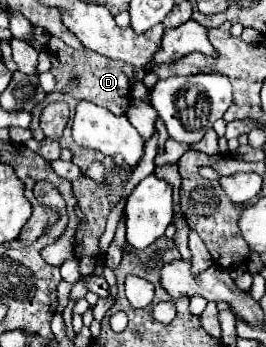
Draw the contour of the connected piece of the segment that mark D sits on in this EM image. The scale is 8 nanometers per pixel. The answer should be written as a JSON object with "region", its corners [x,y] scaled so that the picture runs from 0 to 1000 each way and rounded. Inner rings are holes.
{"region":[[[207,104],[184,121],[184,167],[192,167],[192,213],[207,219],[214,242],[207,242],[207,259],[169,277],[162,300],[237,288],[237,294],[259,300],[259,311],[274,323],[289,294],[327,288],[327,294],[350,294],[365,305],[402,311],[425,329],[470,329],[485,317],[485,305],[492,305],[485,219],[500,207],[492,184],[455,179],[455,173],[395,167],[395,161],[380,161],[365,150],[342,150],[327,138],[320,144],[312,138],[274,144]],[[274,231],[289,231],[289,248],[274,248]]]}

